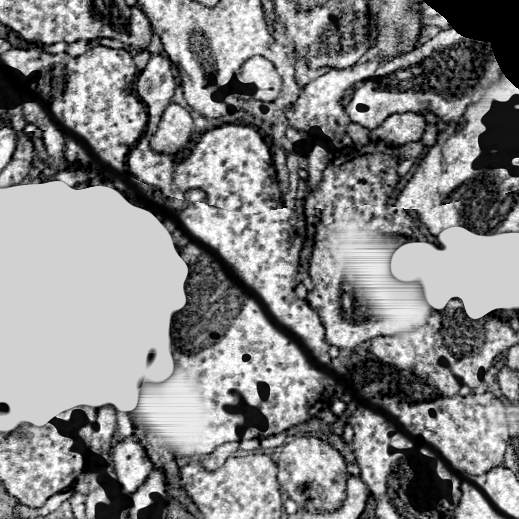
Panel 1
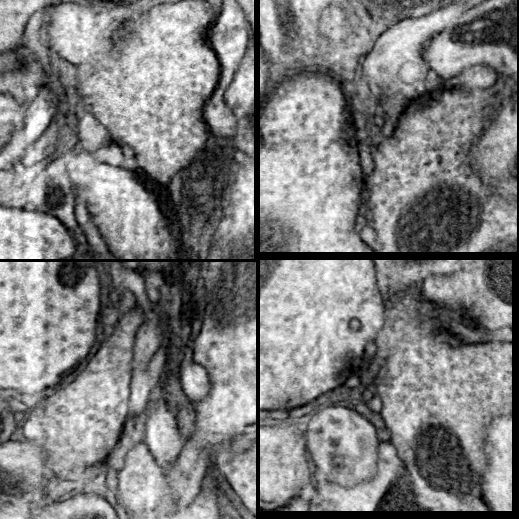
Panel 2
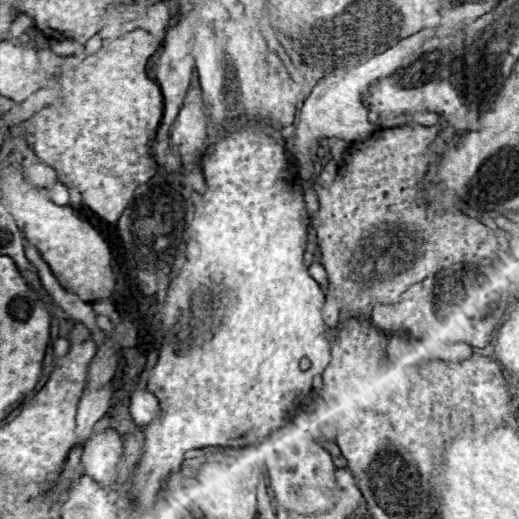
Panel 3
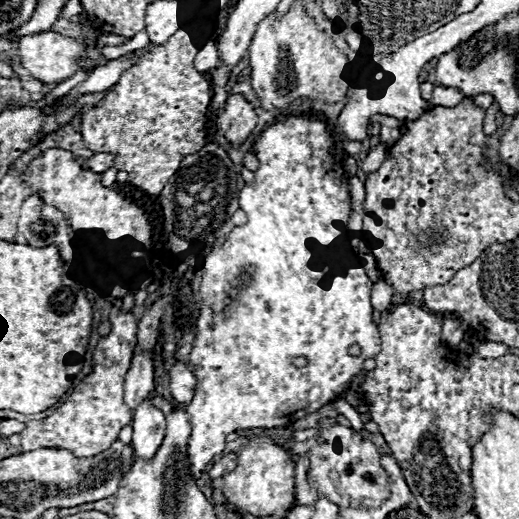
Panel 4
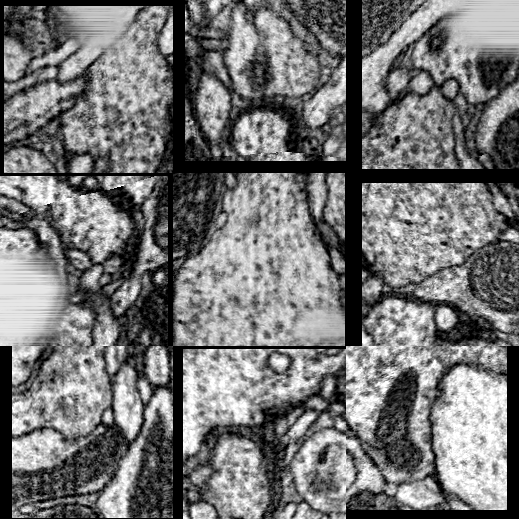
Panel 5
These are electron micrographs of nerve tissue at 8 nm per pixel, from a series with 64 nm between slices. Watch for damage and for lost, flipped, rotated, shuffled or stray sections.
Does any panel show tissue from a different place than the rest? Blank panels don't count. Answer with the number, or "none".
none

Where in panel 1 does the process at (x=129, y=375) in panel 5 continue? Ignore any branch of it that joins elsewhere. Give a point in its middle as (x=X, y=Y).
(x=130, y=460)

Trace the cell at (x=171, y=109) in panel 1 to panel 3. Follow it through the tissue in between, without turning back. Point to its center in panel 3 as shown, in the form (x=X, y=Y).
(x=188, y=137)

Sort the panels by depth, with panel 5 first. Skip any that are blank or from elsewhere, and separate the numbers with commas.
5, 4, 3, 2, 1

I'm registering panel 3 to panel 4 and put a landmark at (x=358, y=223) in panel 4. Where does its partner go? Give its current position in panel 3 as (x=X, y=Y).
(x=313, y=238)

